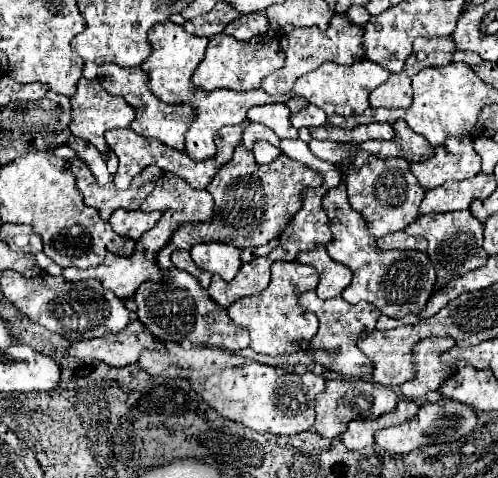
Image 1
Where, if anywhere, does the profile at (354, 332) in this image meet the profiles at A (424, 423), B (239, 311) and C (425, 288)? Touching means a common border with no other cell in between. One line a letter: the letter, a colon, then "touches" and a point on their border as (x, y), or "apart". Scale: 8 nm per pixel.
A: apart
B: touches (310, 311)
C: touches (360, 302)

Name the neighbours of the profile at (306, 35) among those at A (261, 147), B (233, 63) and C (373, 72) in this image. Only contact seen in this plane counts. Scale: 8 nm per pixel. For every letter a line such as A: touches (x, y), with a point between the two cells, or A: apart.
A: apart
B: touches (280, 68)
C: touches (319, 65)

